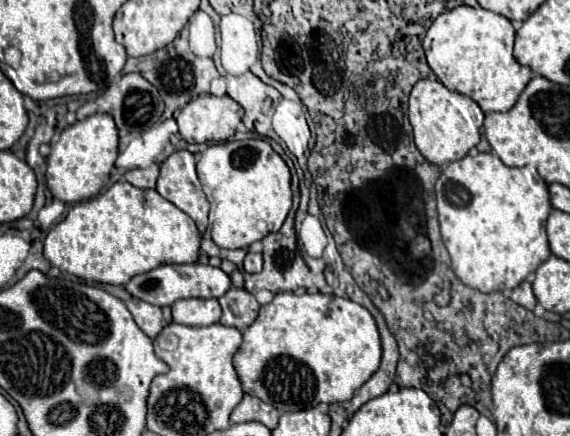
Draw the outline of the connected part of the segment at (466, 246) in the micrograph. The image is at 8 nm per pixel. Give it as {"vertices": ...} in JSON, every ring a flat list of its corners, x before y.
{"vertices":[[479,153,475,157,465,155,443,169,435,183,435,197,443,245,451,255,455,275,467,287,483,293,513,289,551,255,545,223,553,205,547,183,539,177,535,167,507,167,495,153]]}

